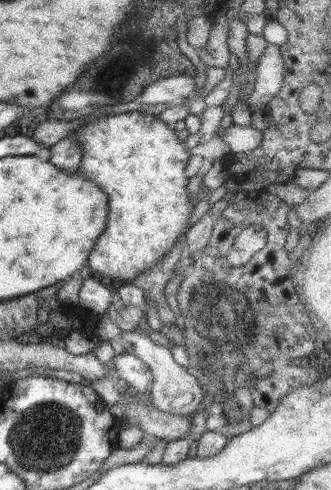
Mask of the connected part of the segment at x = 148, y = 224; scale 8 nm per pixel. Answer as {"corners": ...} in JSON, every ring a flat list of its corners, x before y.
{"corners":[[142,111,118,114,100,114,86,120,77,130,68,135,81,151,80,173,95,183,108,198,105,226,96,237,85,264,94,276,107,276,130,282,136,275,155,266,164,254,173,248,180,234,188,229,190,212,193,210,186,191,188,178,184,175,188,150,176,139,176,133,156,115]]}

